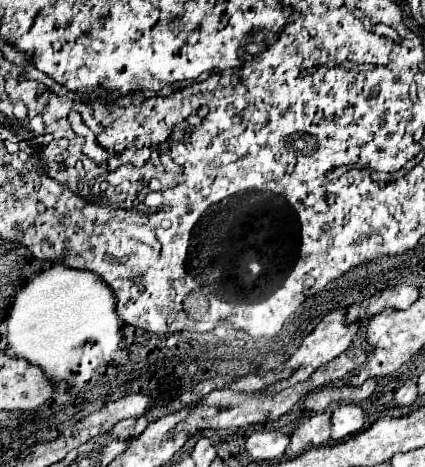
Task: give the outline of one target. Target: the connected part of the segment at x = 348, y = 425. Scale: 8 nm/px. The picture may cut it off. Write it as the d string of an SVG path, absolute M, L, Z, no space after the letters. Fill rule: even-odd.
M340 403L332 413L332 441L344 441L364 427L364 411L354 403Z

